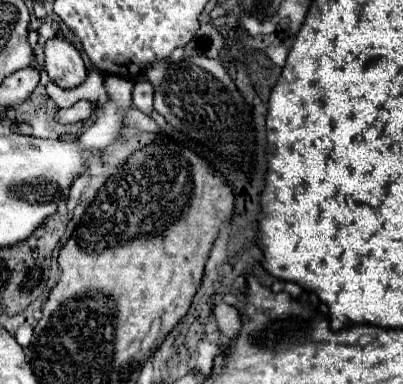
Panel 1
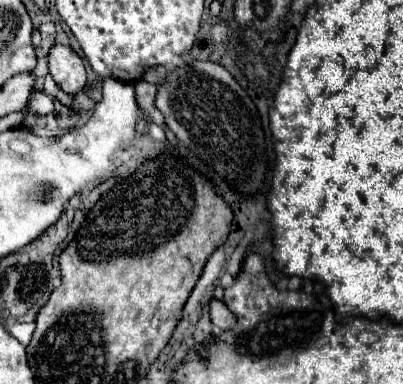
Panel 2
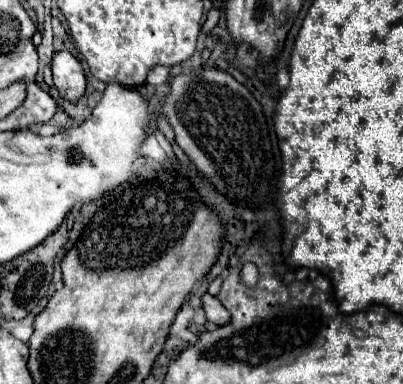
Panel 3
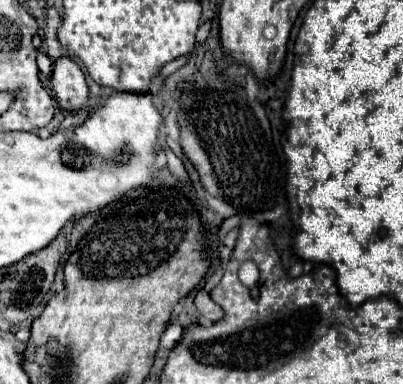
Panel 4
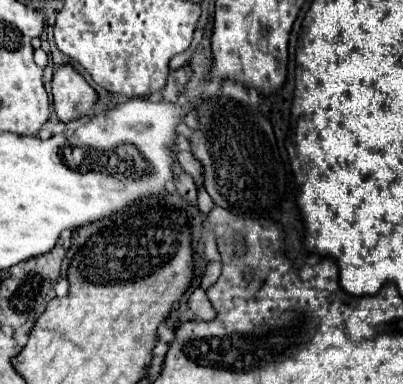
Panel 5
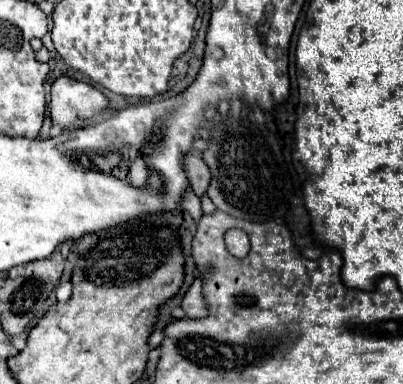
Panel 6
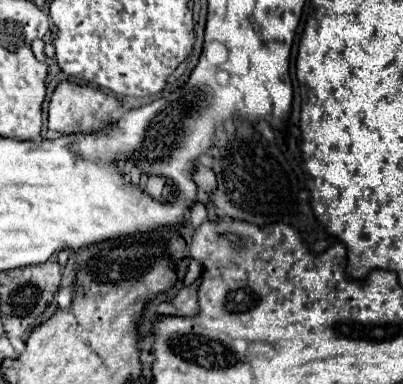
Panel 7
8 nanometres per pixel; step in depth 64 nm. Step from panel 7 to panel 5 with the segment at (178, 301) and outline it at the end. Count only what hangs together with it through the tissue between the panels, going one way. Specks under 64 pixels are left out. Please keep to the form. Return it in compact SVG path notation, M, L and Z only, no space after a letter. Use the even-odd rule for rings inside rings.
M198 288L192 296L190 296L190 310L194 312L194 316L198 320L214 320L216 318L216 310L212 308L206 292L202 288Z

